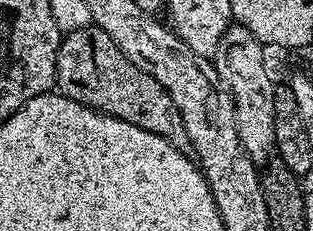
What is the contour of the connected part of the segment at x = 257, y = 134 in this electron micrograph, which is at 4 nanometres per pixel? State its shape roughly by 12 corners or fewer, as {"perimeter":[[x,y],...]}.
{"perimeter":[[247,27],[211,58],[233,98],[239,143],[256,163],[275,149],[275,81]]}

